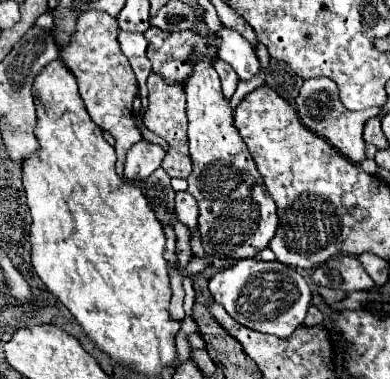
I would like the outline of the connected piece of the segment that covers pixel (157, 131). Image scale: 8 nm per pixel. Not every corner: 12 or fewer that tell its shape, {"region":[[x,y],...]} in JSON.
{"region":[[148,77],[142,121],[168,143],[162,169],[188,177],[186,97],[180,83]]}

